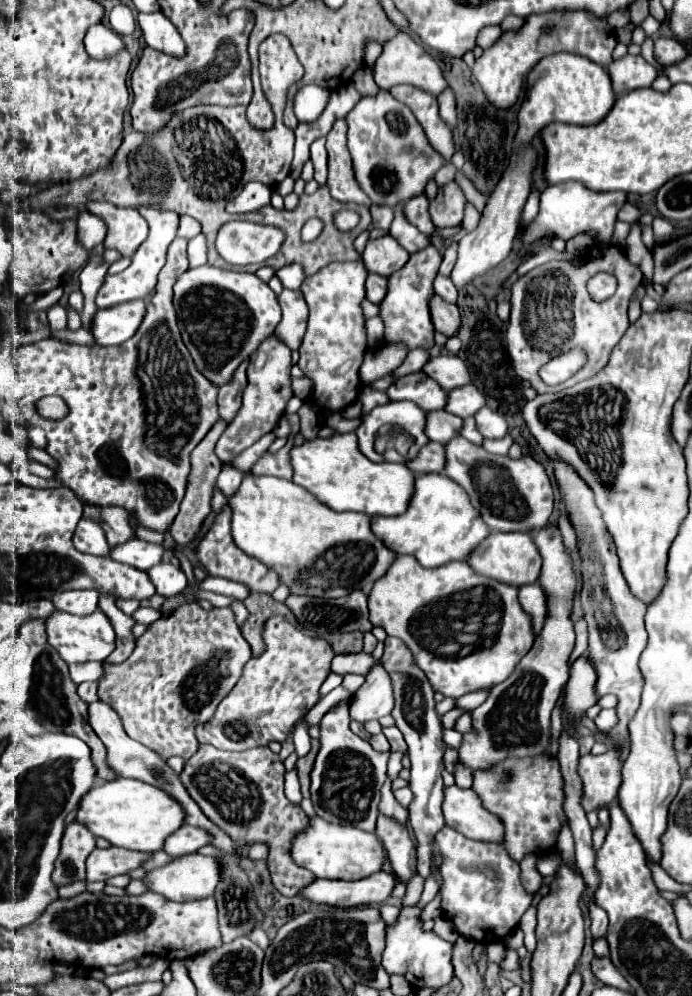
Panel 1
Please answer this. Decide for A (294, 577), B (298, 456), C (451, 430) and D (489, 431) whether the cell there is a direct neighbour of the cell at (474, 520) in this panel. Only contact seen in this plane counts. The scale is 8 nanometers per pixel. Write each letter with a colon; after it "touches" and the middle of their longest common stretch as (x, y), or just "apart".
A: touches (380, 539)
B: touches (406, 509)
C: apart
D: apart

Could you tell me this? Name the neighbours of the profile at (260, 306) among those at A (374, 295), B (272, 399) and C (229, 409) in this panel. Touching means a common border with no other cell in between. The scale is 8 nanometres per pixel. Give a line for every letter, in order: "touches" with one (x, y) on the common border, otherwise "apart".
A: apart
B: touches (259, 345)
C: touches (233, 372)

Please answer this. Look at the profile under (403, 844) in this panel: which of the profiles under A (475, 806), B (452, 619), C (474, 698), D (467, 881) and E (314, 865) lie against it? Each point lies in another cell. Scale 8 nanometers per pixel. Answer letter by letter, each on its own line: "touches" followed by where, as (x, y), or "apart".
A: apart
B: apart
C: apart
D: apart
E: touches (379, 839)

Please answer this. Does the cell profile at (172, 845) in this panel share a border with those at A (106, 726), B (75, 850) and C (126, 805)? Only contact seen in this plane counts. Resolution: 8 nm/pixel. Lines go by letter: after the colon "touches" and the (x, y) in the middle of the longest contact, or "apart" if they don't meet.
A: touches (204, 828)
B: apart
C: touches (170, 835)

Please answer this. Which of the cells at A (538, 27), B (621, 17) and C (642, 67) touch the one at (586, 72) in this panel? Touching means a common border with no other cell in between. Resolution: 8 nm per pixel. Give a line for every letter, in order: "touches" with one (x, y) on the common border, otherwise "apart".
A: touches (558, 53)
B: apart
C: touches (611, 82)

